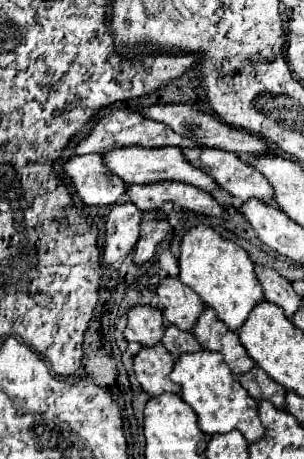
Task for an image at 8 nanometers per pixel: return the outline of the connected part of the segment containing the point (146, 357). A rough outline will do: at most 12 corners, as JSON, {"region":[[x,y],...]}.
{"region":[[161,343],[133,357],[149,397],[181,391],[169,379],[175,357]]}

